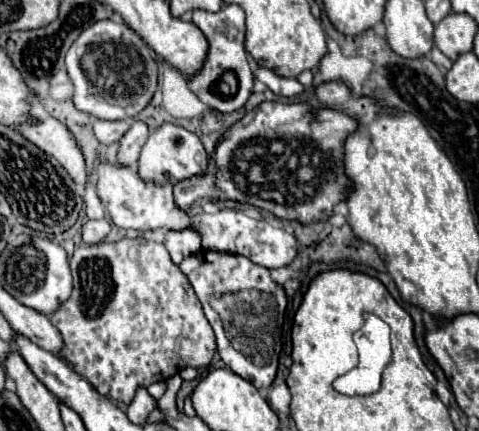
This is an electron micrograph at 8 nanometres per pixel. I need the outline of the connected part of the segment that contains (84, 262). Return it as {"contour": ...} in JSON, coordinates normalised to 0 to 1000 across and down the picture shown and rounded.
{"contour":[[[288,545],[238,564],[167,568],[146,601],[146,629],[154,643],[150,684],[104,735],[134,787],[121,828],[150,847],[159,865],[180,875],[251,949],[276,935],[288,898],[347,884],[384,852],[438,847],[451,814],[447,768],[422,726],[422,708],[413,708],[413,689],[405,689],[405,671],[397,671],[397,652],[388,652],[376,619],[355,606],[347,573],[330,555]]]}

